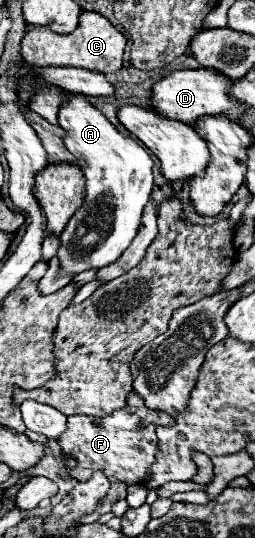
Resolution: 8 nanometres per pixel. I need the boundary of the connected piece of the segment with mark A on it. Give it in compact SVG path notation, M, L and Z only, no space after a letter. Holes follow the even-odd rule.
M64 95L66 97L58 113L58 123L68 133L68 137L64 137L64 145L72 155L76 155L78 165L86 177L86 199L60 235L62 249L58 251L58 257L62 261L62 273L80 273L86 269L100 269L114 263L136 237L142 209L148 203L154 187L154 161L136 139L128 137L116 125L112 125L104 117L104 113L98 111L84 95ZM88 215L100 215L108 223L106 235L92 249L72 249L78 245L78 225L82 225Z

